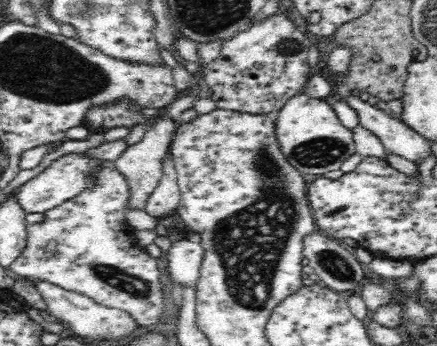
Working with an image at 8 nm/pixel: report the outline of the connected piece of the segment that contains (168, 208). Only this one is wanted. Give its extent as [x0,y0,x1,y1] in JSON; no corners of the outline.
[144,153,180,219]

